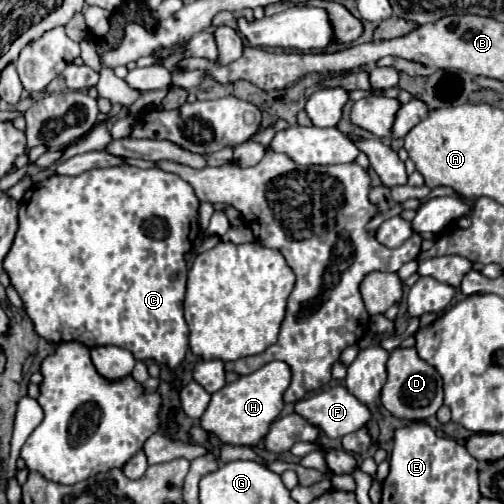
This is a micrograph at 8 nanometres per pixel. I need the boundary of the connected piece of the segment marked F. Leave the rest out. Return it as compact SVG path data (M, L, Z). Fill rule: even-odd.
M342 385L326 387L296 401L294 413L316 425L330 439L358 431L372 417L368 407Z

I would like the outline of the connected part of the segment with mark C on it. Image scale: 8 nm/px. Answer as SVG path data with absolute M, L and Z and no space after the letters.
M116 165L108 169L90 169L84 171L78 177L64 177L64 175L52 175L40 183L36 183L22 205L22 215L18 215L18 233L16 239L4 257L4 271L10 275L10 281L14 289L18 291L20 299L24 301L26 313L32 319L36 333L48 341L62 343L62 341L78 341L86 347L98 347L98 345L116 345L128 349L136 359L140 361L156 361L166 367L178 367L188 351L188 325L182 315L182 303L184 303L184 291L186 291L186 261L184 255L192 249L194 239L200 233L198 227L198 205L192 187L184 183L178 175L160 171L156 167L152 169L138 169L130 165Z

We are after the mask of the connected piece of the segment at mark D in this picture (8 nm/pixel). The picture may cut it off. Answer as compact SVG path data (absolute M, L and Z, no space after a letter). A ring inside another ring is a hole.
M396 347L390 353L388 359L388 381L382 389L382 405L396 417L406 421L416 419L428 419L430 415L436 415L436 411L442 407L442 379L438 371L428 365L424 359L418 357L416 349L402 349Z

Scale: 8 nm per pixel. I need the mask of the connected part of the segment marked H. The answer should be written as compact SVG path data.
M272 361L252 375L238 377L234 383L216 391L210 399L208 409L200 417L200 427L208 433L214 433L222 443L228 445L256 445L268 433L272 419L276 419L284 407L282 393L290 383L290 371L286 363Z

